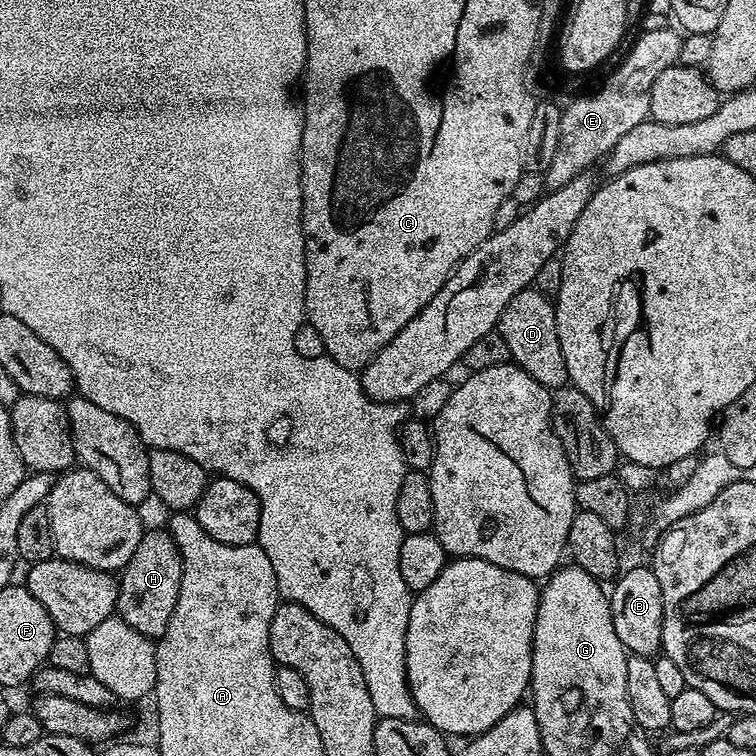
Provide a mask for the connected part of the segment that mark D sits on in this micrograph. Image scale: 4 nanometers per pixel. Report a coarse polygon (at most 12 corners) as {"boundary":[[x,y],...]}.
{"boundary":[[535,286],[514,294],[498,331],[543,388],[569,383],[556,306]]}

